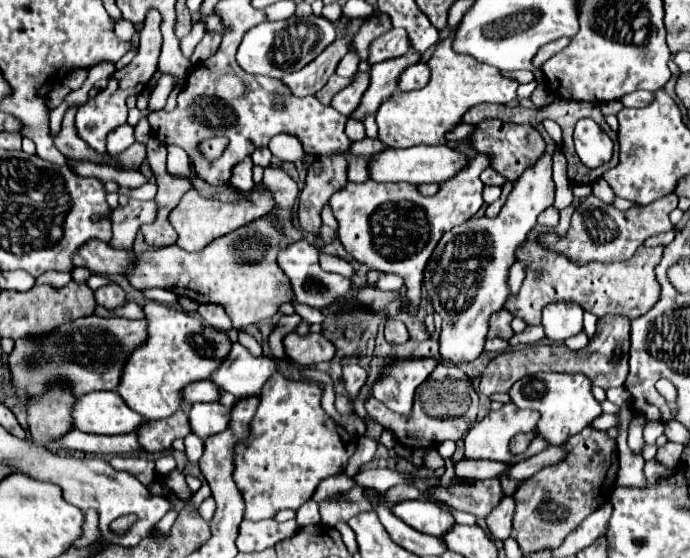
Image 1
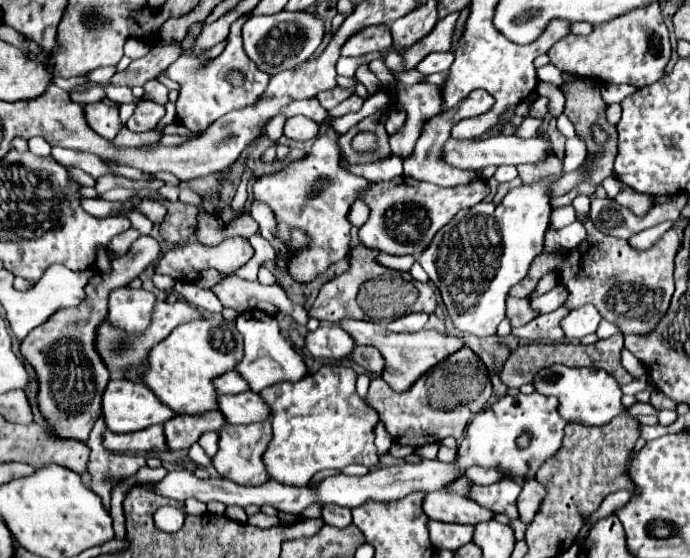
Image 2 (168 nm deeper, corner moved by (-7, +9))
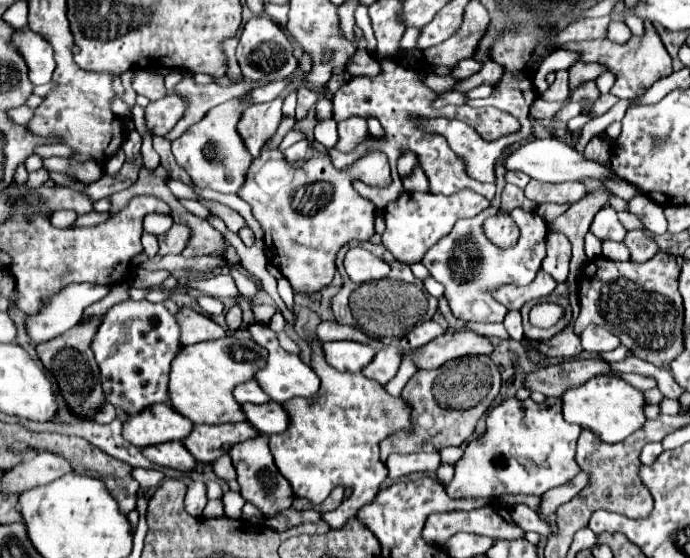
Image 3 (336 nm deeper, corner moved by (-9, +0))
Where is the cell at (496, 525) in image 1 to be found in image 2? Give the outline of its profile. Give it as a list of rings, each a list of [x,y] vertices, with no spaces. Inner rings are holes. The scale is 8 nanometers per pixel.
[[[523,478],[523,484],[521,484],[521,494],[517,498],[517,510],[519,510],[519,520],[523,524],[529,524],[541,504],[545,496],[545,490],[539,482],[533,482],[531,478]]]

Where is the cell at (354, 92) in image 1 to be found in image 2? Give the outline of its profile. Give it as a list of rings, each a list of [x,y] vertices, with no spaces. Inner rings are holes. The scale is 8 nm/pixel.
[[[353,94],[353,96],[349,96],[347,100],[343,100],[337,108],[333,108],[331,114],[343,116],[343,114],[347,114],[347,112],[357,112],[361,106],[363,106],[363,98],[357,96],[357,94]]]

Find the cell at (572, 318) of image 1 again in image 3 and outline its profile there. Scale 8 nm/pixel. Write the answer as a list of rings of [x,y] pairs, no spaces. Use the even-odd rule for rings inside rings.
[[[591,325],[581,333],[581,345],[585,351],[589,353],[605,353],[605,351],[613,351],[619,347],[619,339],[615,335],[611,335],[609,331],[605,331],[603,327]]]

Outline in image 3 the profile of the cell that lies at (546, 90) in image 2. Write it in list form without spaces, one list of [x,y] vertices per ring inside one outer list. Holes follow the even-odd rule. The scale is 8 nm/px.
[[[568,70],[556,72],[555,81],[549,89],[541,95],[541,98],[548,102],[565,100],[569,95],[569,73]]]

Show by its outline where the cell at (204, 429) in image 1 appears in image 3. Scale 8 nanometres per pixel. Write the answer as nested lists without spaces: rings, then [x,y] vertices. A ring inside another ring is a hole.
[[[271,401],[263,405],[245,403],[243,411],[247,415],[247,421],[259,431],[259,433],[283,433],[289,427],[289,415],[283,409],[283,405]]]

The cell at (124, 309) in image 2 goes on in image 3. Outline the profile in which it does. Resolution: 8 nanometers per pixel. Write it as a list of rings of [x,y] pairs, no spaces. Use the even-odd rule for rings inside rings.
[[[123,301],[113,305],[101,319],[99,331],[91,341],[91,351],[101,369],[101,385],[107,403],[125,415],[137,415],[155,403],[171,403],[167,395],[171,361],[181,351],[177,315],[179,305],[175,301],[149,303]]]

